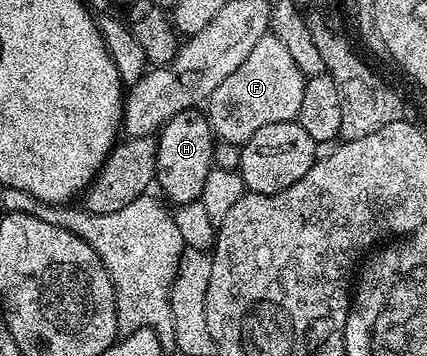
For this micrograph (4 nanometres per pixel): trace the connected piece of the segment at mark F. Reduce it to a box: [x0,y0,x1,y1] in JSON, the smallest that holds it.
[204,32,306,148]

